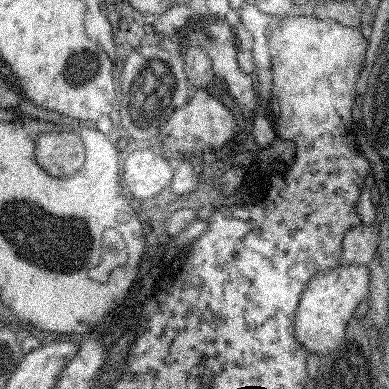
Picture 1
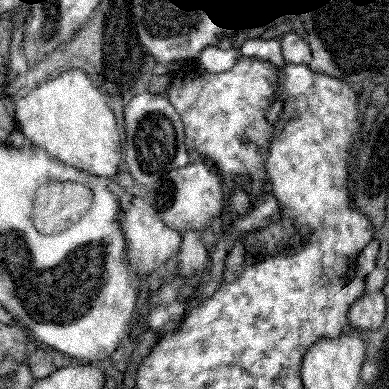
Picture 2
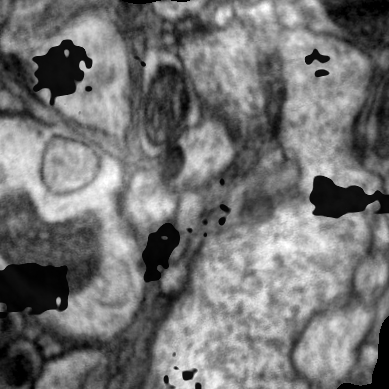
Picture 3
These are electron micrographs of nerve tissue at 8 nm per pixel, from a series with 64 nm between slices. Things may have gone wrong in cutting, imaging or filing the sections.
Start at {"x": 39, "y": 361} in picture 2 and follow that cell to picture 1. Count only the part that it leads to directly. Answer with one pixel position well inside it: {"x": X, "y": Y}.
{"x": 28, "y": 342}

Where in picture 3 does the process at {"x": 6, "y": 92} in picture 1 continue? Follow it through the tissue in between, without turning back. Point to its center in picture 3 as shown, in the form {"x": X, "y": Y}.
{"x": 3, "y": 102}

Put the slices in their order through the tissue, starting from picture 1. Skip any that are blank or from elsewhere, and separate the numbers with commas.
1, 3, 2

